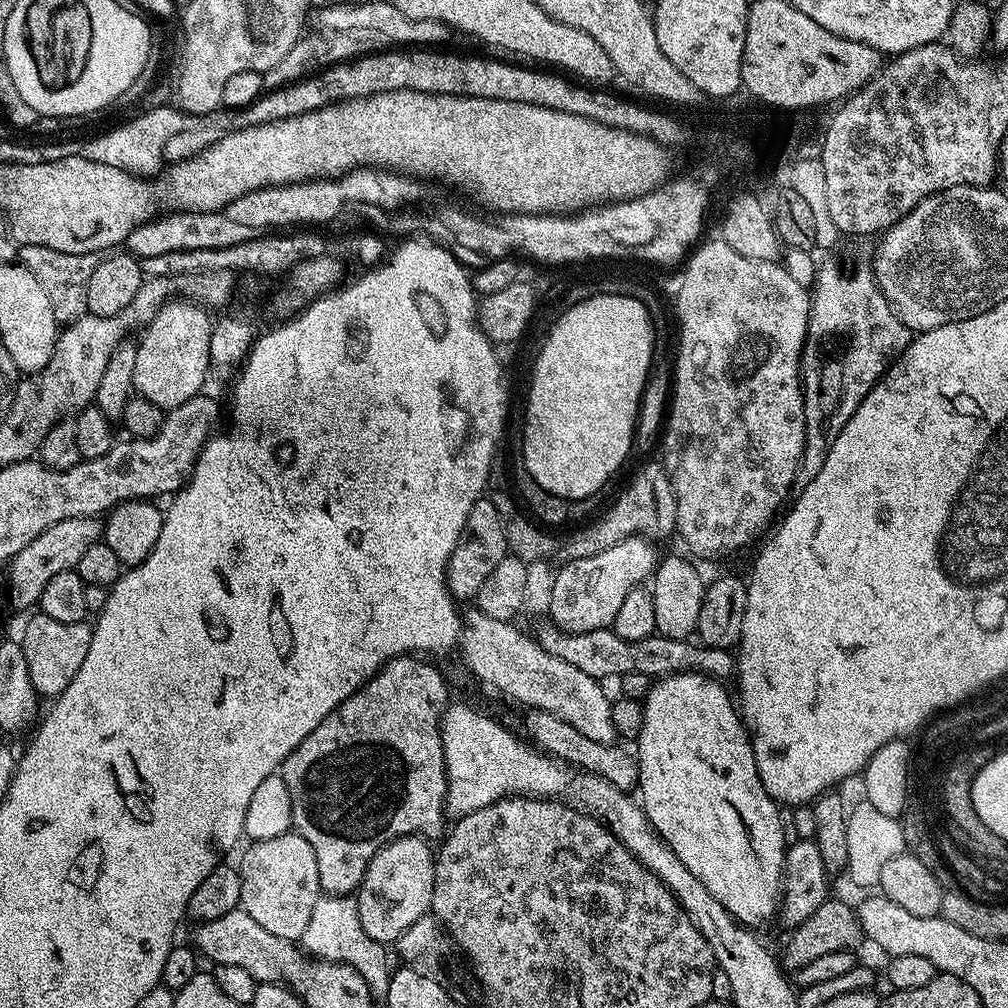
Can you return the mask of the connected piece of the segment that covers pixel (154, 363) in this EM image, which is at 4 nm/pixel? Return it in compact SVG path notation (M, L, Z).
M173 298L167 304L161 304L158 314L139 333L137 343L137 358L135 359L133 389L141 397L148 399L163 410L180 406L188 398L205 391L204 383L210 372L210 338L213 328L213 317L208 317L203 307L191 299Z

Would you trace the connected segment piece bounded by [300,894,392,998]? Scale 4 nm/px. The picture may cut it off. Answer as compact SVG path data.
M321 894L318 900L314 902L309 925L303 931L300 946L307 955L315 959L352 966L365 978L367 985L371 988L373 997L387 997L392 973L391 966L388 966L388 950L385 945L370 938L362 930L357 902L353 895Z

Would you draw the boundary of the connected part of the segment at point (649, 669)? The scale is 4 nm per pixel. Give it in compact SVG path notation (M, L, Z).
M545 622L534 632L534 637L543 650L549 651L556 658L576 666L599 682L607 676L621 678L632 673L649 678L673 676L675 672L700 672L704 676L713 676L721 682L727 681L736 671L733 653L726 648L706 648L691 639L675 640L659 634L653 634L641 640L618 638L611 628L592 628L588 632L563 632L551 622Z

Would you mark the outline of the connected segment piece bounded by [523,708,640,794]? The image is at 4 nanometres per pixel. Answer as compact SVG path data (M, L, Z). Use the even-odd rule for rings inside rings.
M534 708L524 713L526 714L524 716L525 733L523 732L523 735L539 751L549 756L555 756L557 760L562 760L569 766L575 766L585 772L592 772L595 776L606 778L619 792L631 793L639 785L640 765L637 757L631 751L628 753L626 749L619 748L619 746L624 746L616 742L607 744L586 738L581 731L576 730L570 723L564 722L562 718L540 708Z

